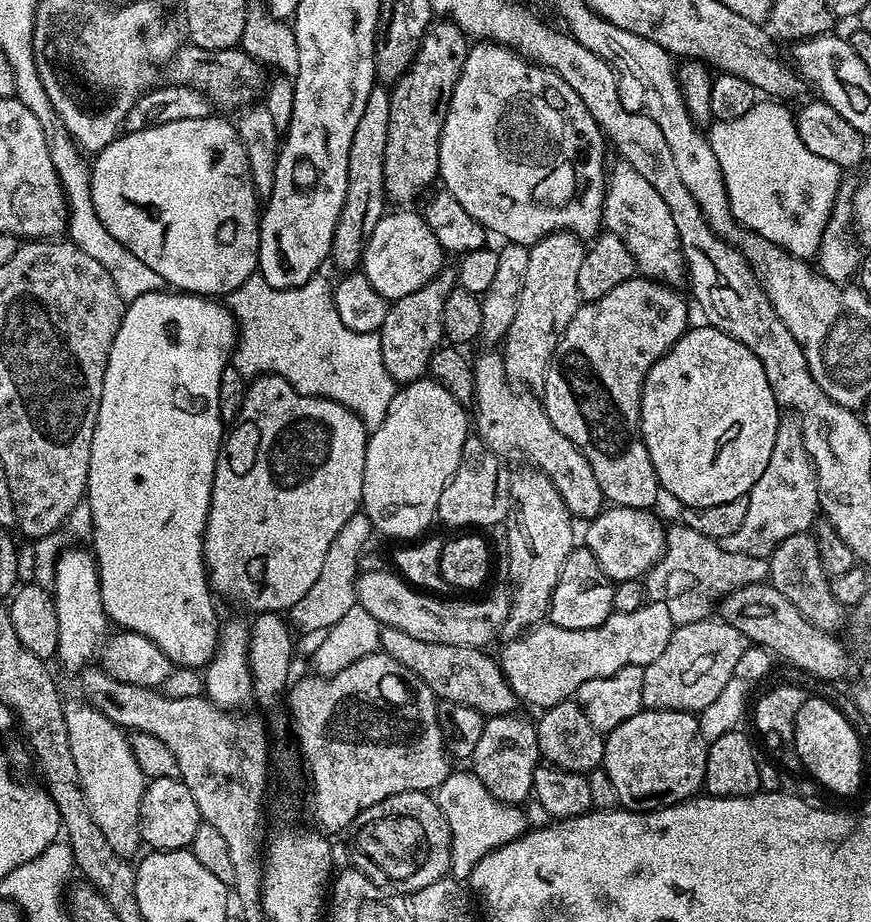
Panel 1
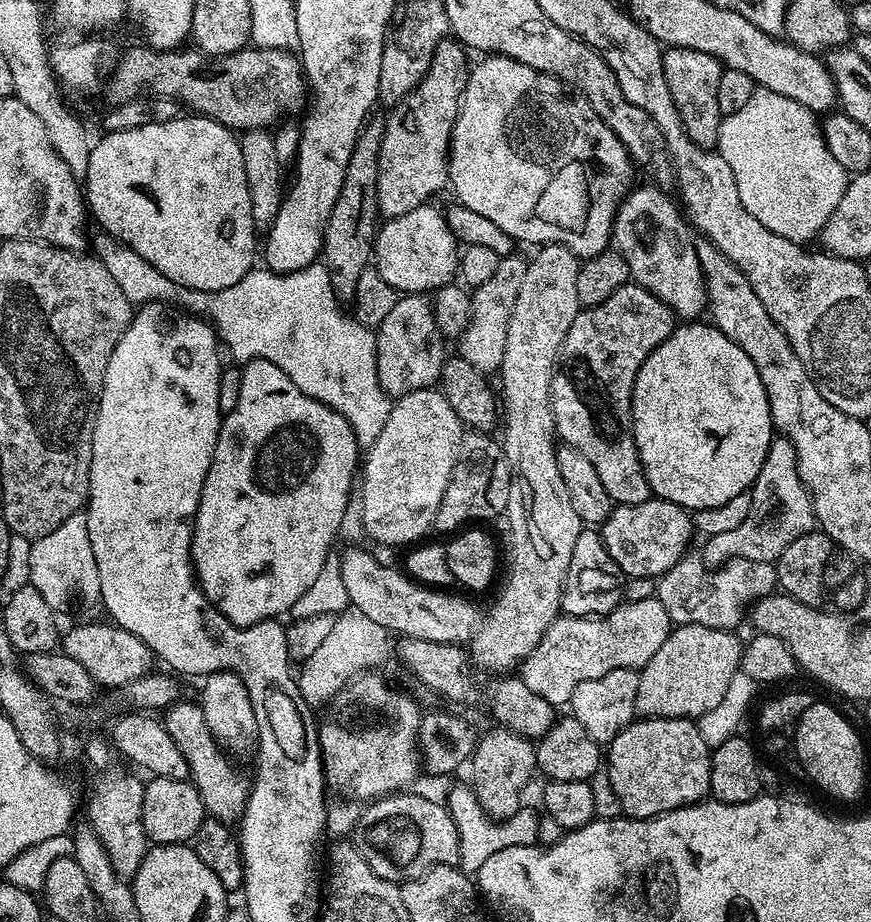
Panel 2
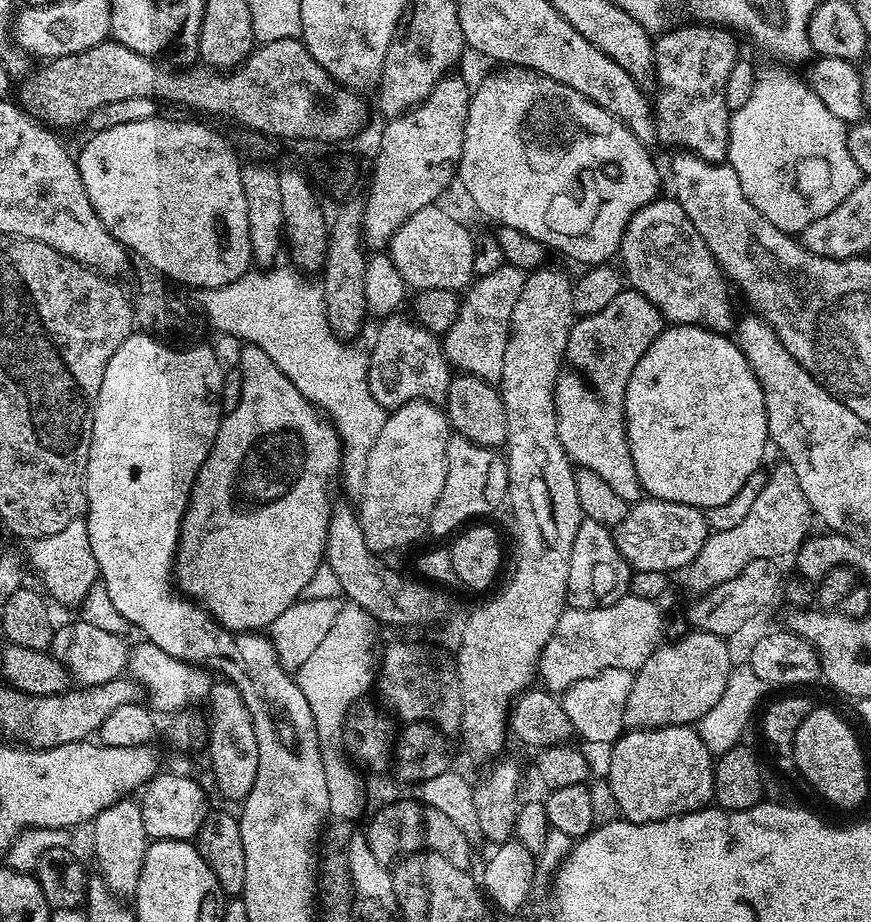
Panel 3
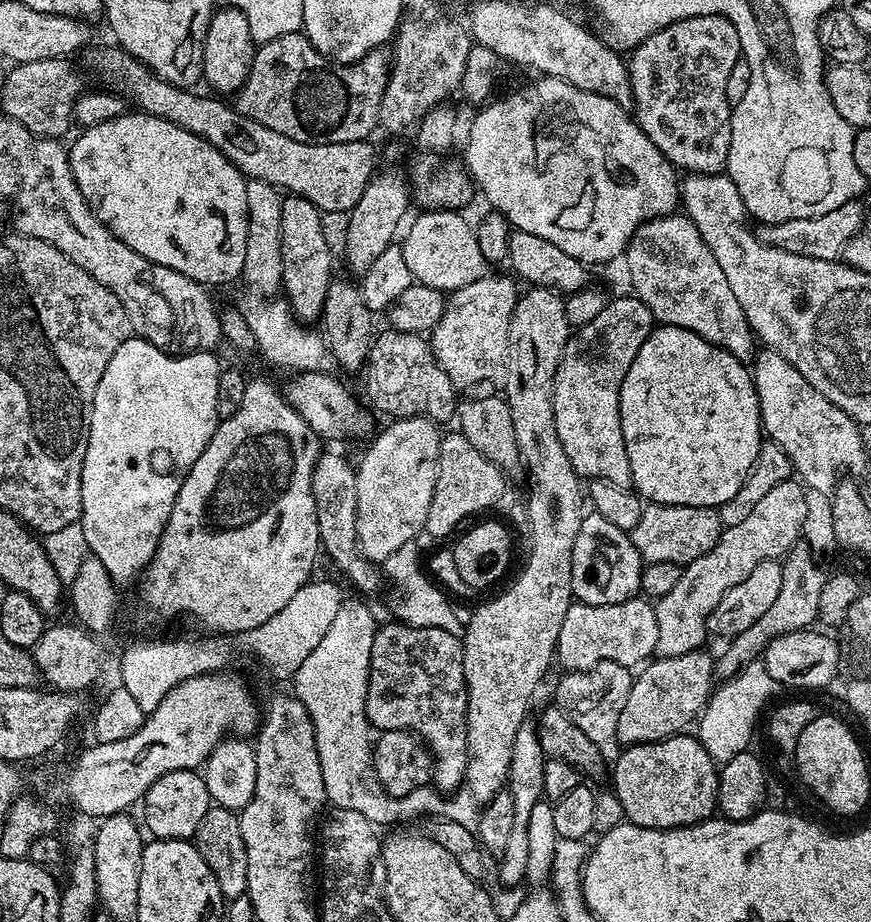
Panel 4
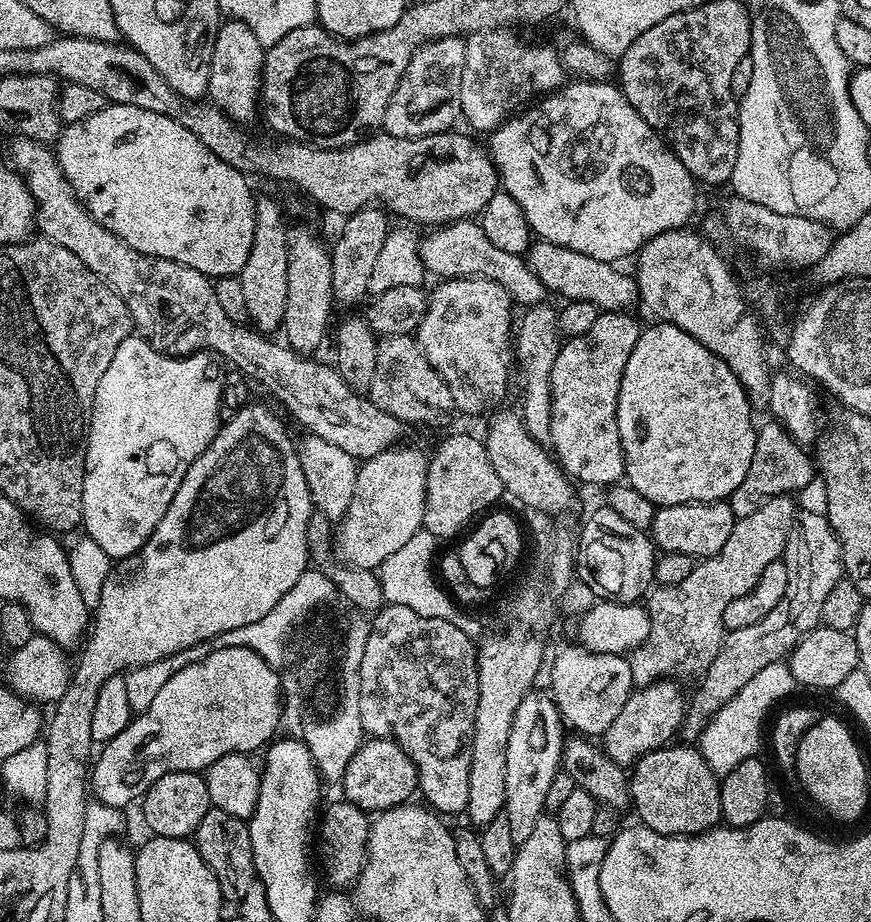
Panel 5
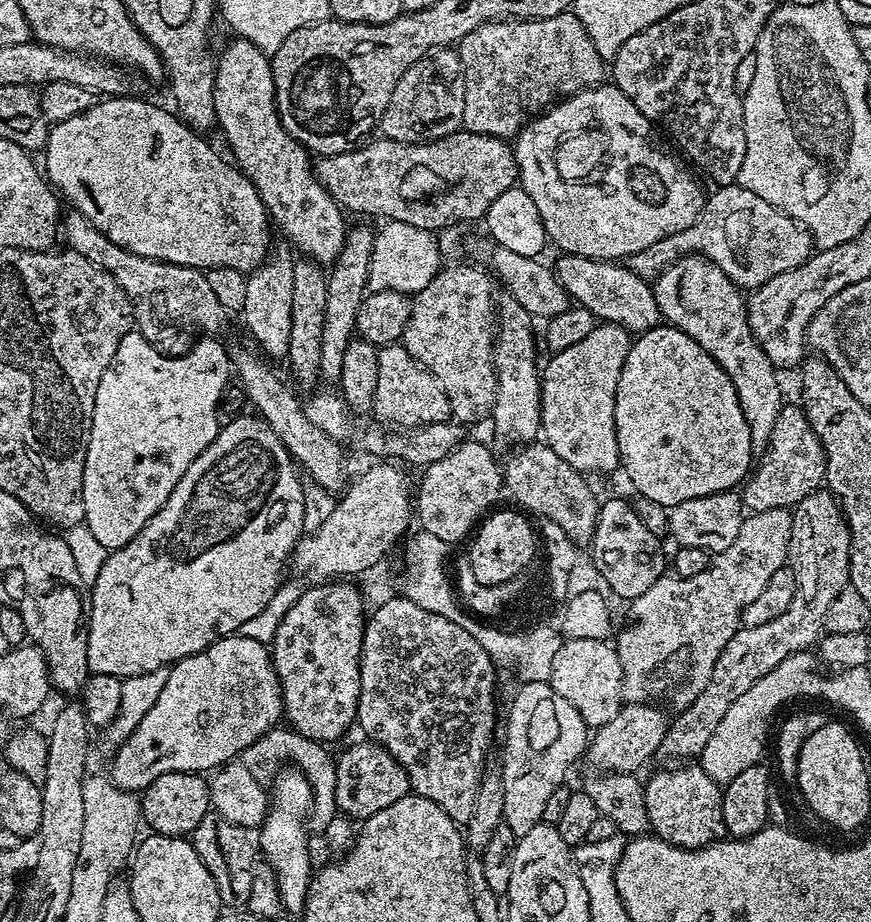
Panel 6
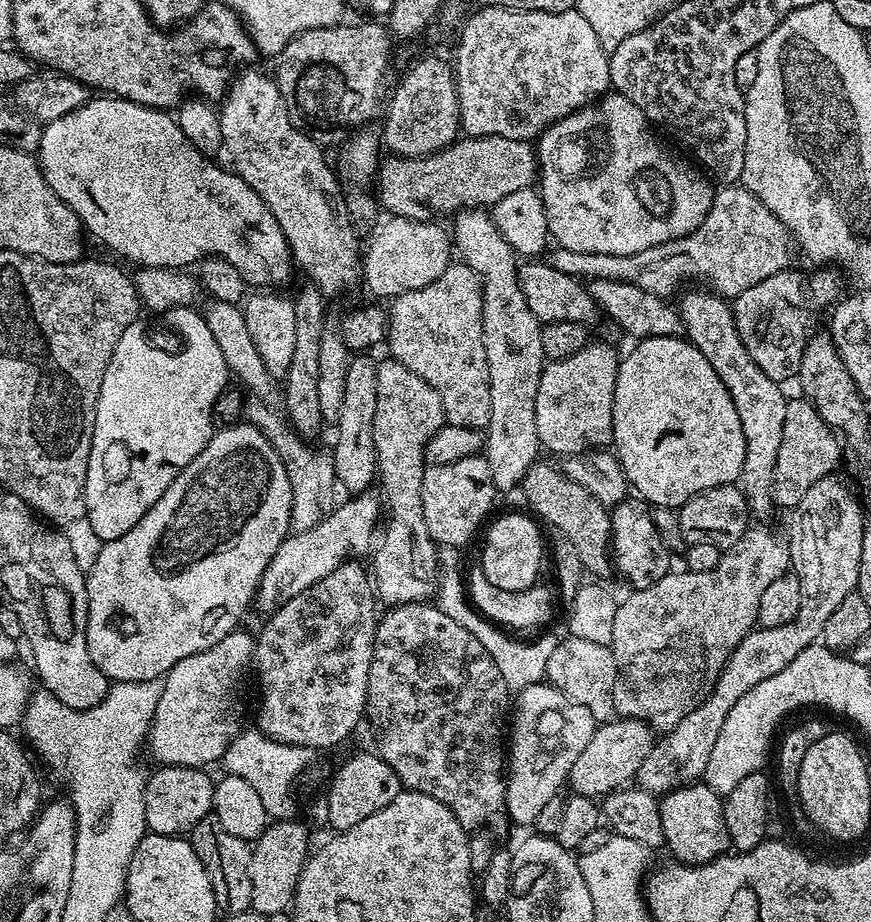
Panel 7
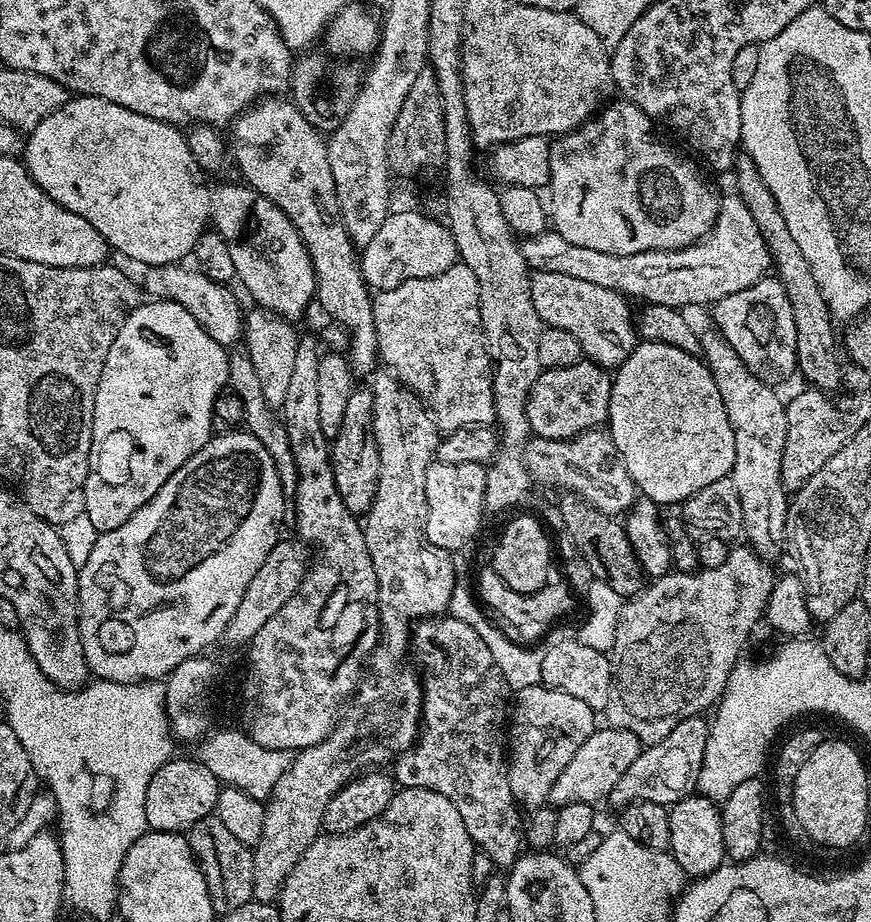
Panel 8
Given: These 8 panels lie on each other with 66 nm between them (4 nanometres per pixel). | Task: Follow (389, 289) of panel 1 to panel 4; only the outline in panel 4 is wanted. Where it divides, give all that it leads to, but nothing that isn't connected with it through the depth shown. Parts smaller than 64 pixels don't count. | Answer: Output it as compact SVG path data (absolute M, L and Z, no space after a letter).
M424 210L419 214L421 216L412 225L407 225L408 233L406 228L402 241L406 266L410 266L410 274L415 283L434 286L439 292L451 294L489 275L490 261L478 246L476 229L460 217L463 215L459 211Z

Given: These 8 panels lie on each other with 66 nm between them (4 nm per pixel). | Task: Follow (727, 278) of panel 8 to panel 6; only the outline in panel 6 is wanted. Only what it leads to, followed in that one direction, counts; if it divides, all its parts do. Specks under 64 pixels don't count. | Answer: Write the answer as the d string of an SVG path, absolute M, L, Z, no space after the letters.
M739 182L713 191L707 193L698 218L686 230L627 257L626 267L652 282L675 260L695 254L718 266L737 288L751 290L770 282L774 274L786 274L786 270L794 270L810 259L814 251L812 235L793 216L770 206L766 198L758 198L758 194L746 190Z

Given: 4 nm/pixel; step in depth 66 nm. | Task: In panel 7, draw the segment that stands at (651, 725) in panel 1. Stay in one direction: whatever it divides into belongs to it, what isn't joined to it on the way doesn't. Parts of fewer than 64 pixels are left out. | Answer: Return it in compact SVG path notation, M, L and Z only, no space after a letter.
M684 784L659 797L662 834L667 851L672 851L682 864L705 864L725 855L730 848L730 834L726 834L724 801L721 793L708 784Z

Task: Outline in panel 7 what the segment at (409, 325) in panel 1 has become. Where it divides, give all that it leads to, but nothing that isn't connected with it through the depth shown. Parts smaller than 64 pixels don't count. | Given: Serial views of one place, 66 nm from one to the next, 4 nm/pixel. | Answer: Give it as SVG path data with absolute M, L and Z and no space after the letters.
M381 359L376 369L378 410L374 410L374 450L378 484L384 487L382 508L386 519L371 557L374 588L385 605L419 604L435 597L438 583L438 545L430 538L430 530L426 530L426 518L422 518L422 478L426 467L424 447L444 427L444 407L434 386L418 378L414 370L406 370L402 362Z

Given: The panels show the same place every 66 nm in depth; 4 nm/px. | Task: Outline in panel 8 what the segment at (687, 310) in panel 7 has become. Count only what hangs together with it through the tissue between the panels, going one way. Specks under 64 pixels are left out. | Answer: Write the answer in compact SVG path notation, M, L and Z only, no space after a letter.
M701 331L698 348L718 386L718 394L722 394L722 406L726 406L734 430L734 466L730 475L742 502L747 543L762 559L775 561L775 556L786 548L790 503L789 493L782 486L782 450L786 450L785 401L780 401L776 393L779 391L773 385L762 382L748 369L720 332Z

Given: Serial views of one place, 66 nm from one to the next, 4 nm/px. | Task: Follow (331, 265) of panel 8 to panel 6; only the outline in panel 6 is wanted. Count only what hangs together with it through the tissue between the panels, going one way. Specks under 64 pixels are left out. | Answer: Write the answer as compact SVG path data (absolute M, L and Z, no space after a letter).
M232 38L228 46L225 48L224 53L218 56L218 59L214 64L214 71L216 74L216 81L214 82L214 114L216 115L216 123L218 125L219 131L224 131L224 140L228 143L228 148L232 151L232 156L234 159L235 167L239 168L240 175L245 176L249 184L254 186L258 199L264 204L264 208L268 211L271 223L275 225L278 229L280 227L280 232L285 241L301 257L315 260L317 264L321 266L331 266L335 264L338 254L342 254L342 246L346 242L346 234L350 227L349 221L344 221L344 216L346 217L345 209L340 207L340 203L334 199L334 197L326 190L326 186L322 186L322 182L316 176L316 170L314 167L313 157L310 155L307 148L301 146L300 143L292 137L290 133L282 126L280 121L280 115L276 109L276 95L274 94L274 78L272 77L272 62L269 53L258 50L258 46L254 46L254 42L249 40L241 40L239 38Z

